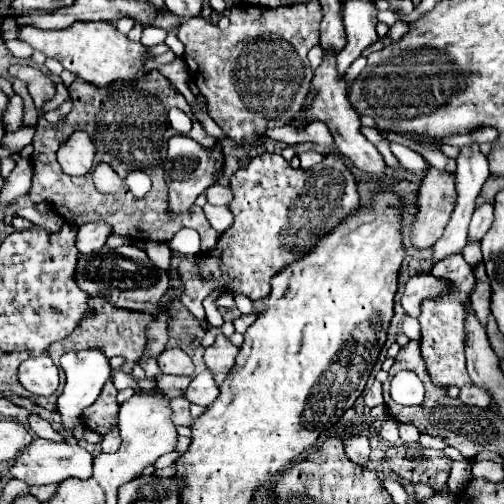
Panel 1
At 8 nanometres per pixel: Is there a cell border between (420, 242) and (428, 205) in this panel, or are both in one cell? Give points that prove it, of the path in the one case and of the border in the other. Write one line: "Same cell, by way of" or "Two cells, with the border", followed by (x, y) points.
Same cell, by way of (428, 224)

